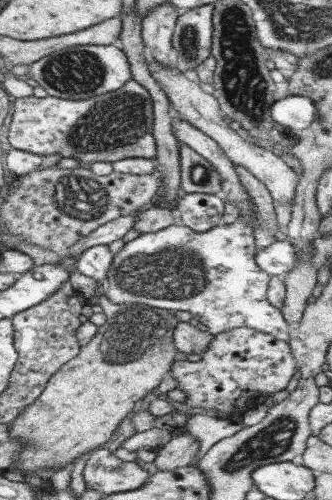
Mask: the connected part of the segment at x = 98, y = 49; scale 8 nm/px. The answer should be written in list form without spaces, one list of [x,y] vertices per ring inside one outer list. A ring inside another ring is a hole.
[[[117,44],[71,45],[29,64],[30,77],[48,93],[64,99],[85,100],[122,89],[132,80],[127,55]]]

